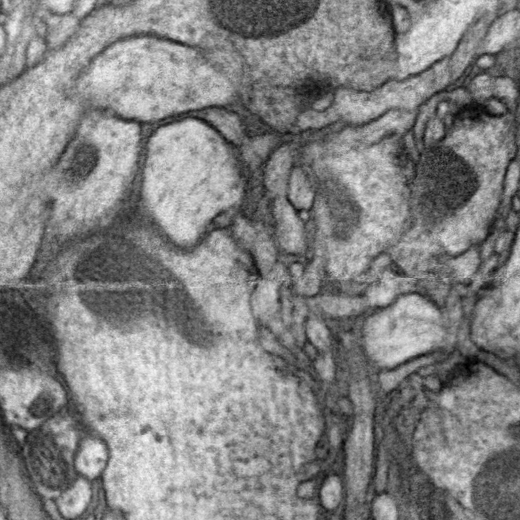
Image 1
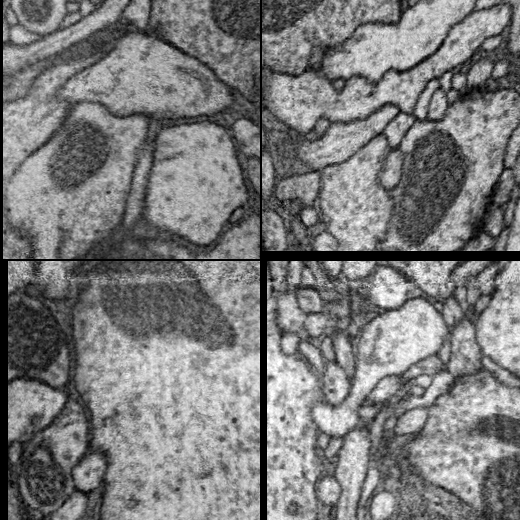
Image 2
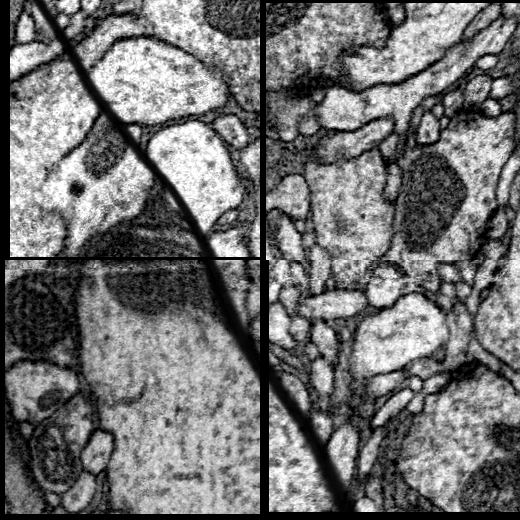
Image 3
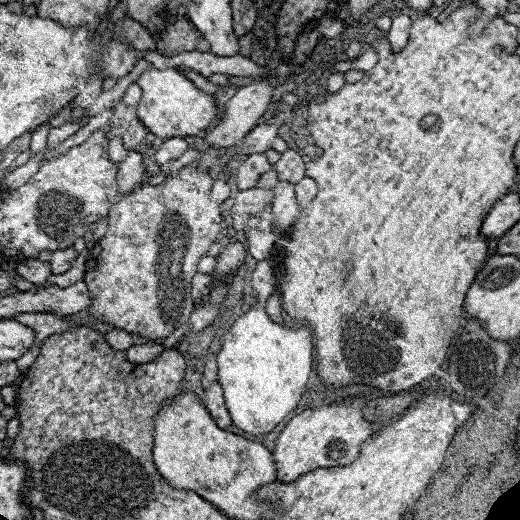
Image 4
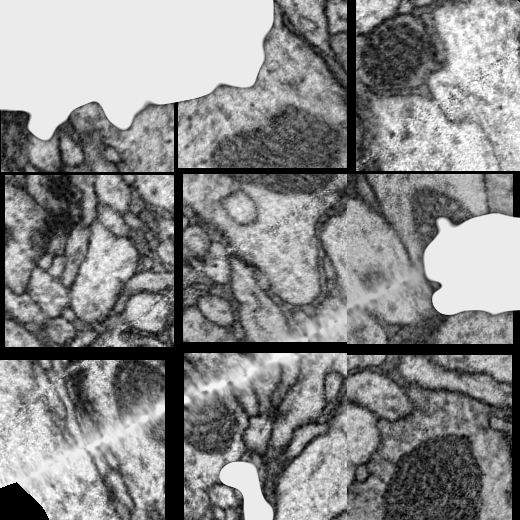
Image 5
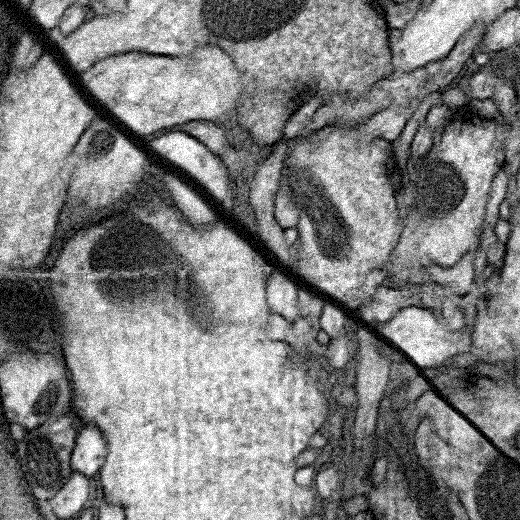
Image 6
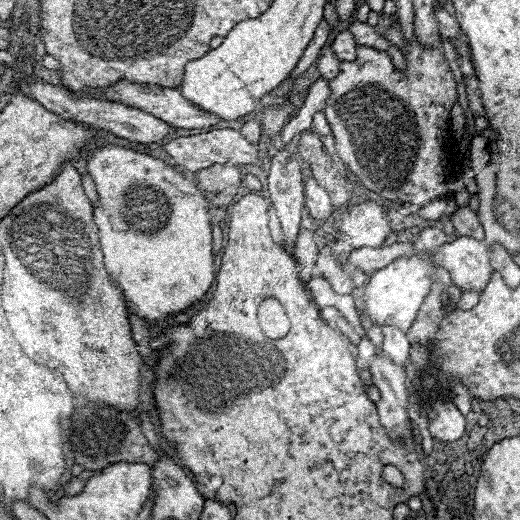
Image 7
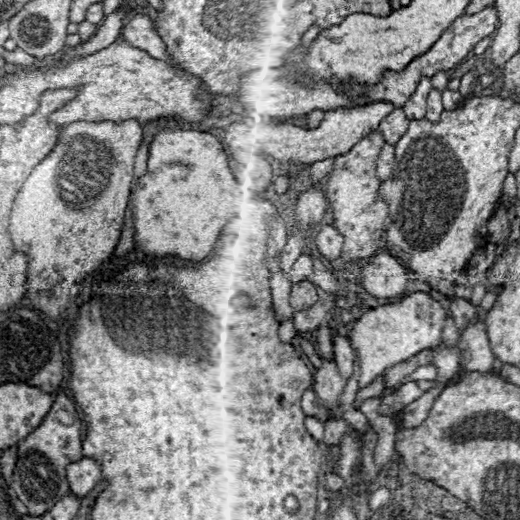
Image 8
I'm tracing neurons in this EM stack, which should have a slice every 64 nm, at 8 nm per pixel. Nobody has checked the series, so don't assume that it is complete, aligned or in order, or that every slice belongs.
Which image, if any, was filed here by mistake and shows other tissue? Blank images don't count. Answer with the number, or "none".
none

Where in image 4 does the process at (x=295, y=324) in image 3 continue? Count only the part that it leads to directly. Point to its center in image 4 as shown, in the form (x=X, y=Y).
(x=289, y=165)

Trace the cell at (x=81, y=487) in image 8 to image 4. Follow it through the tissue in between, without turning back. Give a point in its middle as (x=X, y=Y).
(x=501, y=216)

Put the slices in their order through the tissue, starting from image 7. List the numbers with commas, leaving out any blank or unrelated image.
7, 5, 8, 2, 3, 1, 6, 4

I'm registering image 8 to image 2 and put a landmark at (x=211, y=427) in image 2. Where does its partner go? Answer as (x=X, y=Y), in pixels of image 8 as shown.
(x=205, y=438)

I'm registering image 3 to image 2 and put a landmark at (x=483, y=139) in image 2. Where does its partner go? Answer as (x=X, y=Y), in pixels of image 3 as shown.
(x=477, y=165)

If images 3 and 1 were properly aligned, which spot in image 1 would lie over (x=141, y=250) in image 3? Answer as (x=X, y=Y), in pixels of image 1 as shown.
(x=112, y=265)

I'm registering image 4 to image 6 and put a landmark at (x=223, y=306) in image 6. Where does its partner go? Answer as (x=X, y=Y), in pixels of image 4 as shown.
(x=331, y=238)

